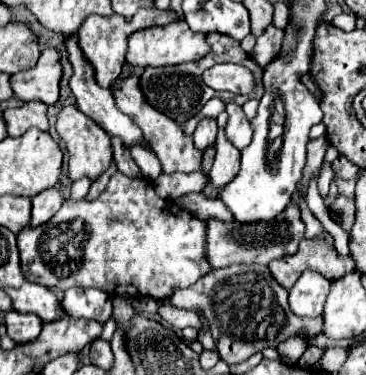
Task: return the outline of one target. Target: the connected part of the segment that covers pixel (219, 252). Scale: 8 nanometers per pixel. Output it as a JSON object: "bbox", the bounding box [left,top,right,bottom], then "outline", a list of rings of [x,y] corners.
{"bbox":[205,205,303,265],"outline":[[[289,205],[271,221],[255,221],[255,223],[239,223],[239,221],[219,221],[219,219],[207,219],[207,249],[205,255],[209,263],[259,263],[267,265],[273,259],[279,259],[283,255],[291,255],[297,251],[299,241],[303,239],[303,221],[299,221],[299,209],[295,205]]]}

